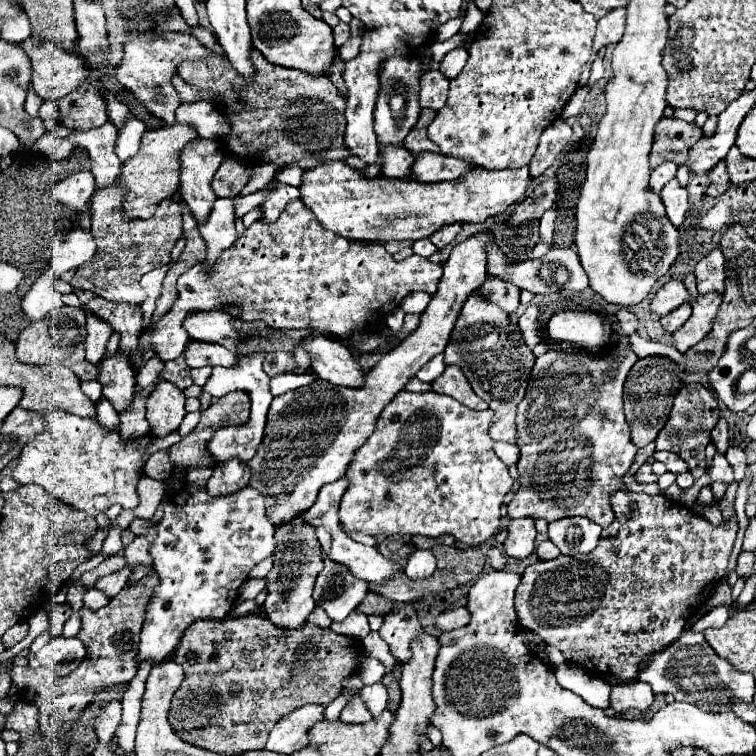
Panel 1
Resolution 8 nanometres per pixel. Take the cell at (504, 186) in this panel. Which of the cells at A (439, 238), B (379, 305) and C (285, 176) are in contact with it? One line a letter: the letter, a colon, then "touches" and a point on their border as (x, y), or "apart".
A: touches (444, 224)
B: touches (331, 230)
C: touches (302, 180)

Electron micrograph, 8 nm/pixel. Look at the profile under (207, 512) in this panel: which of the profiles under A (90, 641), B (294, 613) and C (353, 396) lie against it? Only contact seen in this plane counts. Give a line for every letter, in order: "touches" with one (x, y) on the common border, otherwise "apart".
A: touches (144, 615)
B: touches (273, 541)
C: touches (264, 503)

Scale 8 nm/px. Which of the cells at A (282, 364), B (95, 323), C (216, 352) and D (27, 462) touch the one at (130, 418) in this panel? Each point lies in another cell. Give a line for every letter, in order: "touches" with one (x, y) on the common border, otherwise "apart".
A: apart
B: apart
C: apart
D: touches (130, 441)

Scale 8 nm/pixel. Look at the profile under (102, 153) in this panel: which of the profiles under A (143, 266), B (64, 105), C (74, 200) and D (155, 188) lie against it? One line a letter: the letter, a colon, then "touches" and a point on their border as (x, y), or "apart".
A: touches (107, 186)
B: touches (90, 128)
C: touches (93, 177)
D: touches (120, 171)

